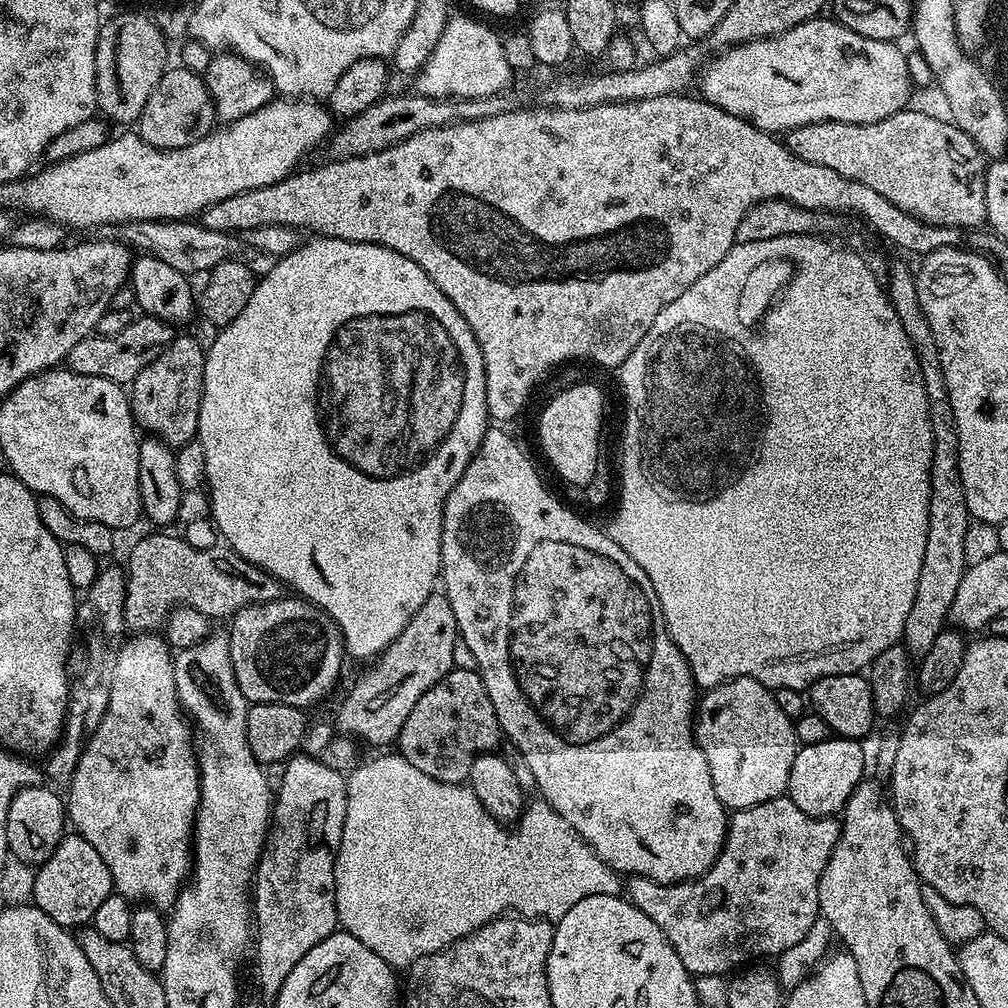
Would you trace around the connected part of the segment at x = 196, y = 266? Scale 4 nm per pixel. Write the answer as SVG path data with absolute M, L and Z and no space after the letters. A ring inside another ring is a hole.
M127 220L125 224L101 224L98 229L98 236L101 240L113 240L118 244L126 245L129 250L158 258L162 262L166 262L166 266L174 266L174 270L178 270L183 276L189 278L195 277L195 272L207 274L222 261L241 255L241 237L239 235L210 230L203 222L193 222L192 220Z

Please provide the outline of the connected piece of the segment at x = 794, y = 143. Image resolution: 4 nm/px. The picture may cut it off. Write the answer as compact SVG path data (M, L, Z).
M905 110L903 112L895 112L890 114L890 118L882 118L878 122L870 122L869 124L851 124L850 122L818 122L817 124L807 124L806 126L798 126L791 128L786 133L786 143L790 151L798 154L798 158L802 158L802 162L814 162L814 166L830 166L830 170L838 170L838 174L842 174L842 178L847 180L857 180L866 186L870 186L870 190L875 190L878 194L882 194L882 198L886 198L889 202L894 202L894 206L898 206L898 210L906 210L906 214L910 214L914 218L918 218L927 224L937 224L938 226L946 226L947 228L959 228L961 230L976 230L987 221L986 214L986 194L984 193L984 168L982 164L976 161L978 157L978 149L967 134L955 124L947 119L939 120L936 116L931 116L928 112L912 112L913 110Z

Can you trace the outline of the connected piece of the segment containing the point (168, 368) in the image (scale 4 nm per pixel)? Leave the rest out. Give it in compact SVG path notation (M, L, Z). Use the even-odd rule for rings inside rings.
M177 335L134 378L130 385L132 418L145 433L157 436L163 444L179 446L197 439L200 431L200 403L204 393L205 345L192 336Z

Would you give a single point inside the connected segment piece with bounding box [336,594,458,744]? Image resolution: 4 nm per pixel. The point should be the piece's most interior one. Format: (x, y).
(376, 708)

